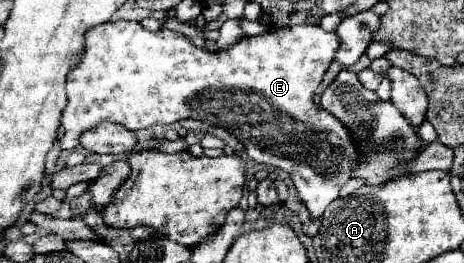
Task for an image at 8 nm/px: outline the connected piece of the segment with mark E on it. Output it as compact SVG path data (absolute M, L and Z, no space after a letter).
M119 20L119 22L107 22L107 24L99 24L91 30L87 30L87 34L83 36L85 40L85 50L81 54L81 60L69 70L67 74L67 106L61 114L61 128L65 130L65 136L61 138L61 150L73 150L75 146L79 146L79 134L91 130L91 126L97 126L97 122L117 122L133 132L137 130L143 130L143 128L151 128L155 124L161 124L161 126L171 126L175 122L181 122L181 120L201 120L201 122L207 122L207 124L213 124L213 126L219 126L223 130L227 130L229 134L233 134L247 150L247 156L259 164L267 164L267 166L273 166L273 168L279 168L283 172L287 172L289 180L293 182L301 202L307 206L311 218L319 218L325 208L339 198L339 192L341 188L351 180L351 166L355 166L355 158L363 158L363 150L353 142L353 136L351 132L347 132L347 126L343 126L331 112L323 110L319 104L315 104L313 96L315 96L315 90L323 78L323 72L329 68L329 64L333 62L333 56L335 56L335 50L339 48L339 38L335 36L335 32L323 32L321 26L317 24L309 24L309 26L291 26L291 28L283 28L283 30L275 30L275 28L269 28L267 32L263 34L257 34L257 36L245 36L241 38L237 44L233 44L229 50L219 50L219 52L207 52L203 48L197 48L193 46L183 34L179 32L173 32L173 30L157 30L157 32L151 32L151 30L145 30L139 22L129 22L129 20Z

